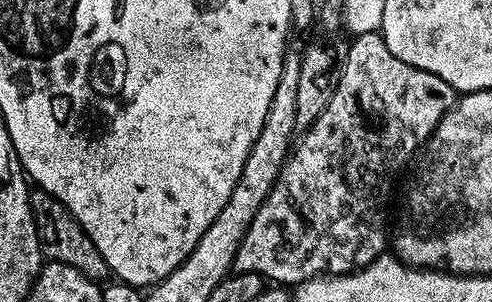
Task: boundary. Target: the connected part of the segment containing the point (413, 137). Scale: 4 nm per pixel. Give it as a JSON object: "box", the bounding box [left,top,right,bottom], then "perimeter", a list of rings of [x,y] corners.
{"box":[233,32,458,285],"perimeter":[[[363,32],[356,36],[348,44],[345,53],[345,63],[341,66],[341,76],[335,97],[323,109],[323,113],[308,131],[304,132],[296,140],[295,146],[288,159],[285,160],[285,168],[281,170],[280,177],[277,178],[277,184],[271,189],[271,193],[263,201],[259,213],[255,213],[255,221],[247,229],[243,241],[239,245],[237,259],[233,262],[233,271],[257,271],[262,277],[268,277],[277,285],[300,285],[306,279],[315,279],[322,275],[349,275],[359,267],[365,267],[371,261],[375,261],[379,256],[386,254],[387,239],[385,243],[385,206],[389,203],[389,194],[393,191],[393,178],[401,171],[401,166],[405,162],[412,160],[418,150],[424,147],[425,142],[433,135],[433,130],[439,125],[439,121],[444,115],[453,108],[457,102],[458,92],[453,90],[443,77],[435,77],[435,73],[427,73],[415,65],[407,65],[387,49],[385,38],[380,33]]]}

